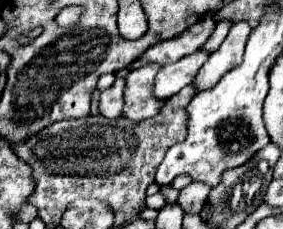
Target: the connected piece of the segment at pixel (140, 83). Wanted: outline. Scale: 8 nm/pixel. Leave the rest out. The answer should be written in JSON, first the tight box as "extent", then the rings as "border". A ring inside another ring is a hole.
{"extent":[124,64,166,122],"border":[[[146,64],[132,70],[126,76],[126,92],[124,92],[124,116],[140,122],[156,116],[166,100],[158,100],[154,96],[154,78],[162,66]]]}

